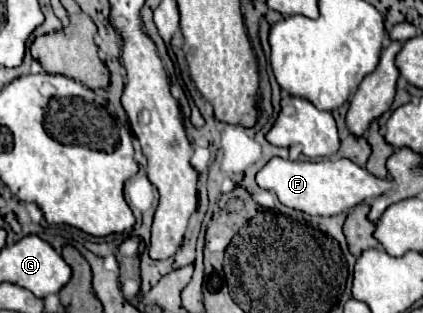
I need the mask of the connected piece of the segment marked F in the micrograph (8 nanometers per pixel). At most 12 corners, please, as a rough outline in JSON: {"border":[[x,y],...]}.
{"border":[[273,158],[257,184],[309,216],[349,212],[391,188],[347,158]]}

